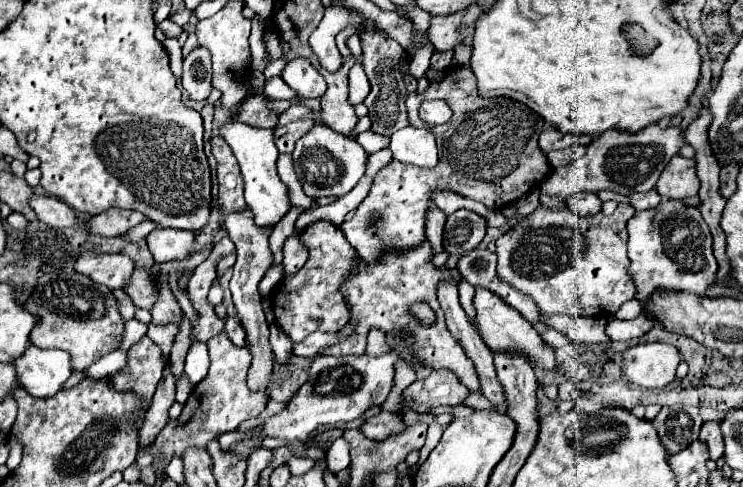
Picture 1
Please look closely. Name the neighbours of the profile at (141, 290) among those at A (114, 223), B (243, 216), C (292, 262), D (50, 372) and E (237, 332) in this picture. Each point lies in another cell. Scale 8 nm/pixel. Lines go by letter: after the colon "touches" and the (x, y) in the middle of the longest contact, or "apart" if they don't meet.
A: apart
B: apart
C: apart
D: apart
E: apart

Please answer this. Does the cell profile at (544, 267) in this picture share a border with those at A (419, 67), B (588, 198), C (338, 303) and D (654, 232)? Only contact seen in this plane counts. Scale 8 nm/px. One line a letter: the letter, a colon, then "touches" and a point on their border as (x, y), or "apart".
A: apart
B: touches (587, 216)
C: apart
D: touches (629, 256)

